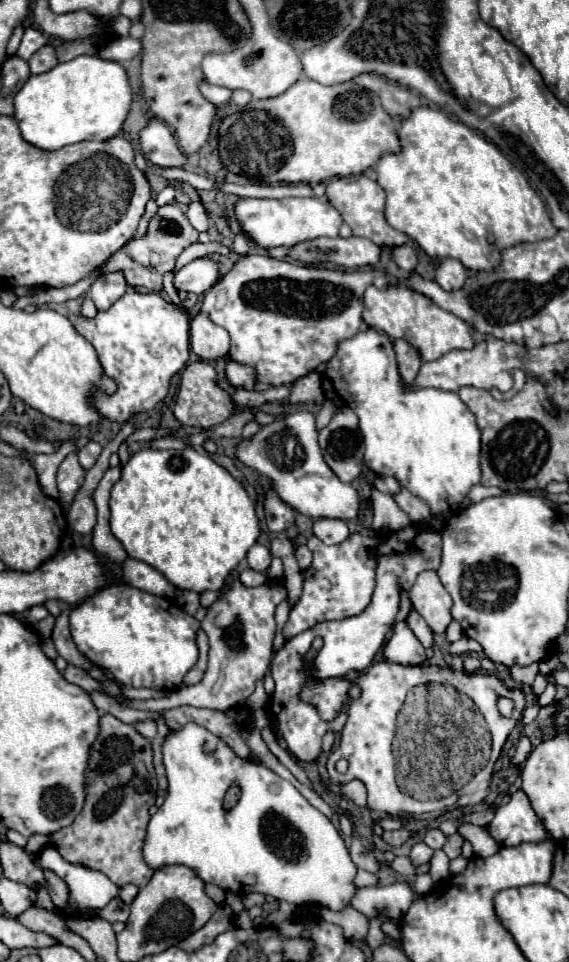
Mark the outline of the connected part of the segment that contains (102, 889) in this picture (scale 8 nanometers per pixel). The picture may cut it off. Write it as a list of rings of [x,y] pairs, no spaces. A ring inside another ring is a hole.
[[[54,846],[42,848],[42,852],[36,856],[36,862],[40,868],[52,870],[68,884],[70,902],[74,908],[104,908],[120,894],[120,888],[106,874],[66,862]]]

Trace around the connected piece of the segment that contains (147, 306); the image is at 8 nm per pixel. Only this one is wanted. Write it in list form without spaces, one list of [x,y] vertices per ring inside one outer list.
[[[130,288],[106,312],[98,312],[94,318],[78,316],[74,328],[96,348],[104,374],[116,382],[112,394],[94,386],[92,406],[104,418],[120,424],[126,422],[130,414],[152,410],[162,402],[168,394],[170,378],[184,368],[188,360],[190,320],[182,308],[166,302],[160,294],[142,294]]]

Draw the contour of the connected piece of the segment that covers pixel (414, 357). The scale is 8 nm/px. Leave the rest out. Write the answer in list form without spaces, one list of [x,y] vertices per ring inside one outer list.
[[[396,340],[394,350],[396,350],[402,380],[406,384],[412,384],[416,380],[416,374],[418,374],[420,366],[422,366],[422,358],[420,358],[418,350],[412,344],[408,344],[406,340]]]

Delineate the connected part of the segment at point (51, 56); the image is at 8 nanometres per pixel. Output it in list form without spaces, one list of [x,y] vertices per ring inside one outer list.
[[[48,44],[48,46],[40,48],[40,50],[28,60],[28,64],[30,64],[32,74],[44,74],[44,72],[52,70],[52,68],[58,64],[58,60],[56,60],[56,50]]]

